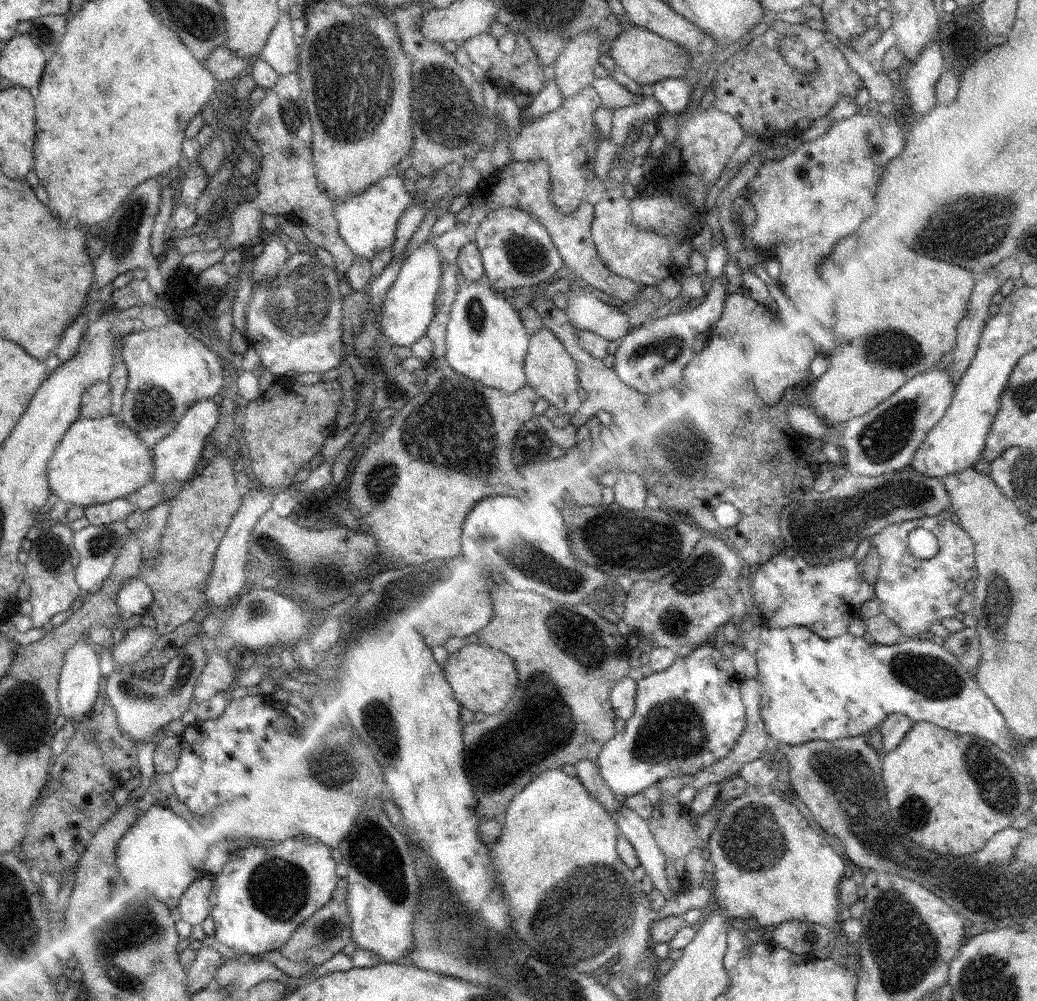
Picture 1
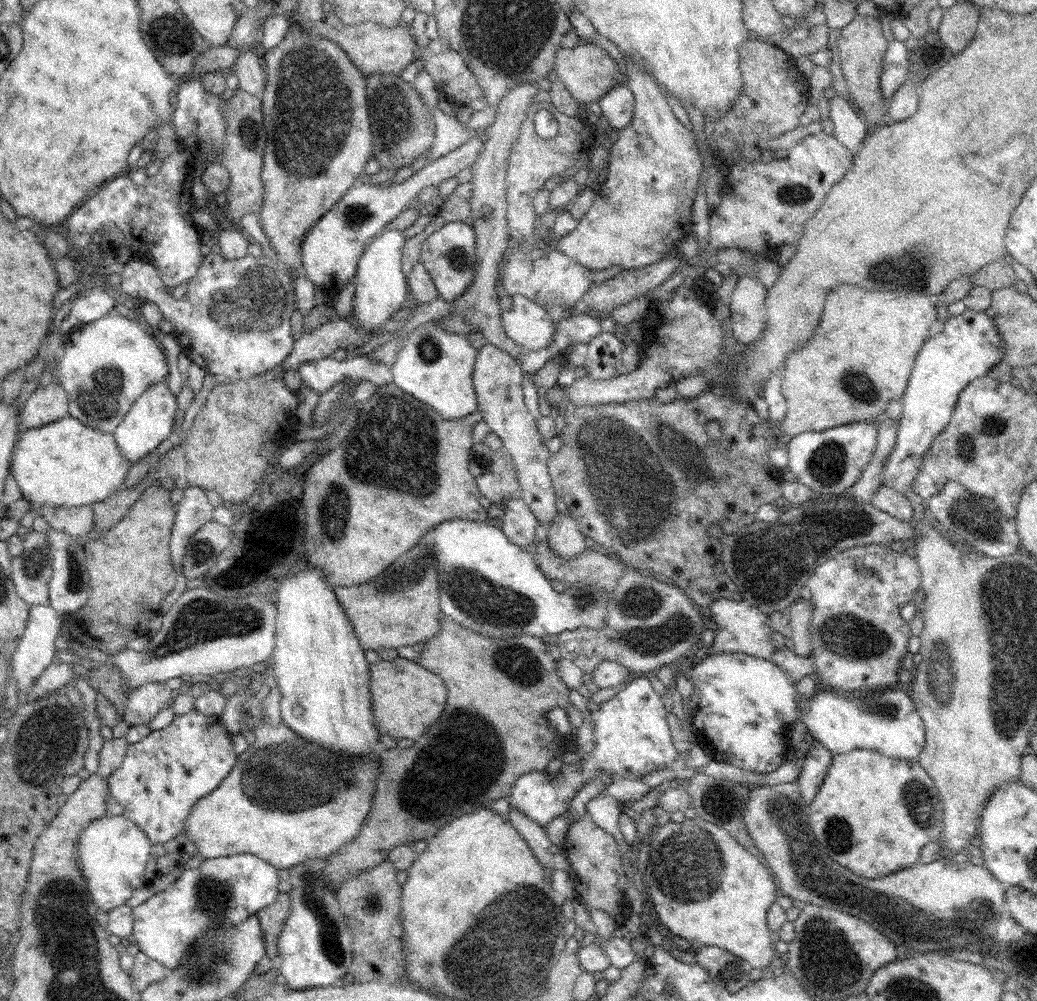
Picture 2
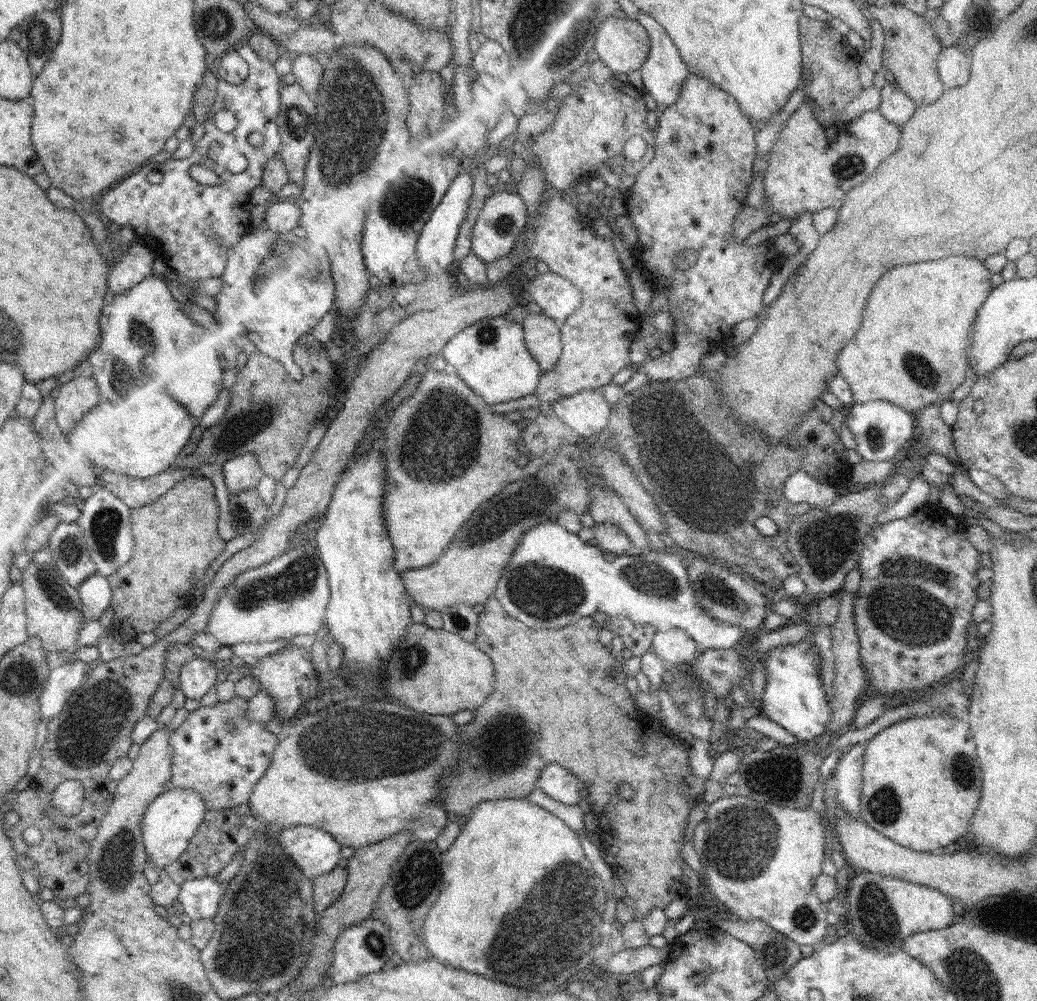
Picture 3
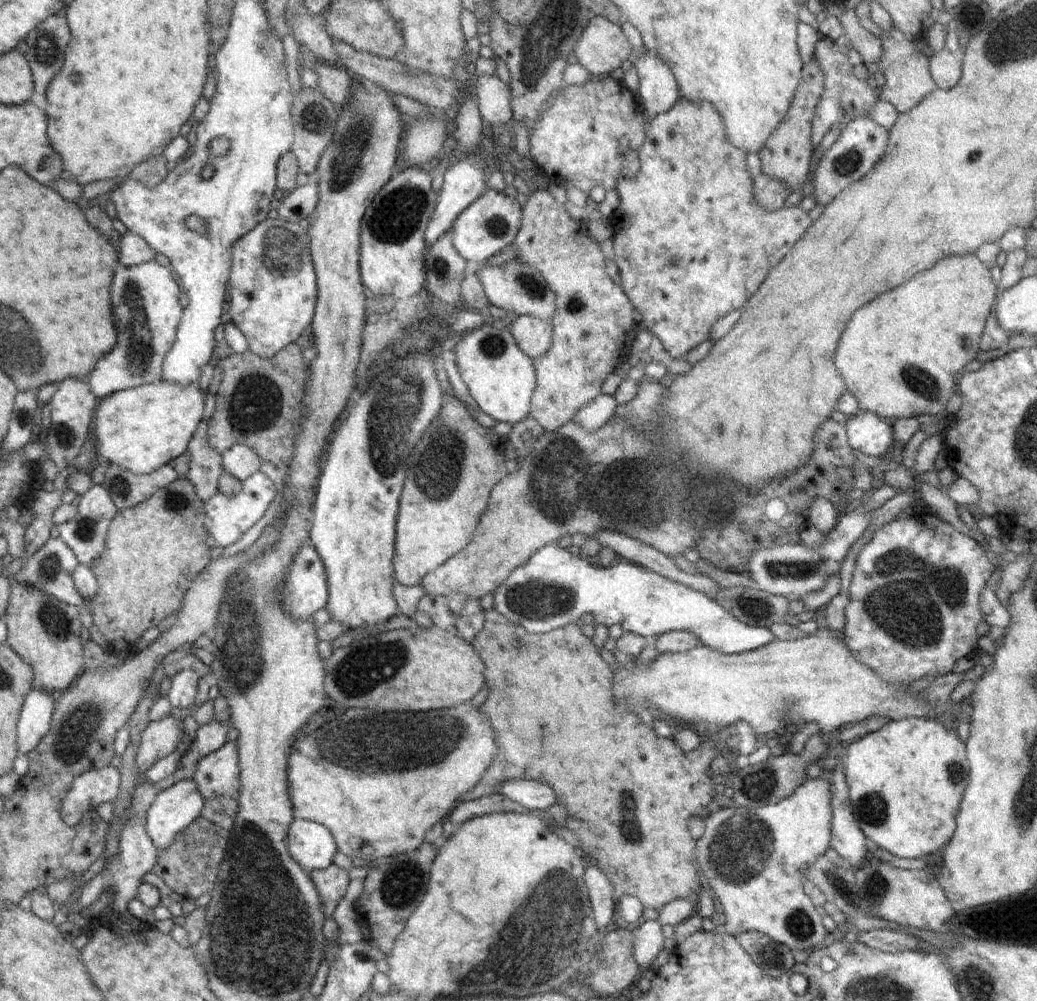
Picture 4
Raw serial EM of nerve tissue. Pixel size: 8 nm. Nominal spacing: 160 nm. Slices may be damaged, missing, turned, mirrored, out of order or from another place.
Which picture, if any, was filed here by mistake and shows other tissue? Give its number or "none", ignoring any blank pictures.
none

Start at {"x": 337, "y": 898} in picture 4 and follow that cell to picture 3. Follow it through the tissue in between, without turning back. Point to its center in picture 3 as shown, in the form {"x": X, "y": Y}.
{"x": 328, "y": 889}

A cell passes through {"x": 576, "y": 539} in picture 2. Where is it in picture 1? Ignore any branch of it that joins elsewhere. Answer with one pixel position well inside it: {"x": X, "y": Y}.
{"x": 630, "y": 491}

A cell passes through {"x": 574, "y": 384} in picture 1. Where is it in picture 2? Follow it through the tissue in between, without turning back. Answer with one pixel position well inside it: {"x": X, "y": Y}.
{"x": 501, "y": 385}

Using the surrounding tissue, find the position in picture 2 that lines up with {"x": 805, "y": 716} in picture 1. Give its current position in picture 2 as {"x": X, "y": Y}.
{"x": 742, "y": 743}

